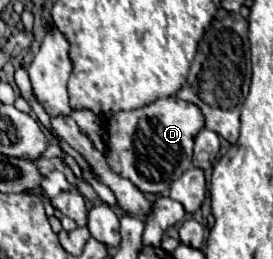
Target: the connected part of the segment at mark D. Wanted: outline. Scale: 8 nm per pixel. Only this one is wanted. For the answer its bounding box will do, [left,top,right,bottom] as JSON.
[106,97,202,195]

